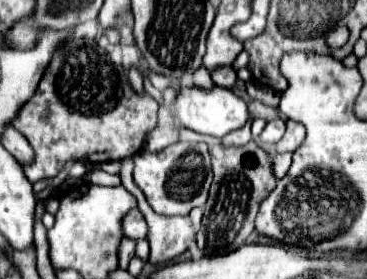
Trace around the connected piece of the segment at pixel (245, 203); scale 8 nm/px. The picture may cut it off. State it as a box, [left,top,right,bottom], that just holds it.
[179,127,277,255]

